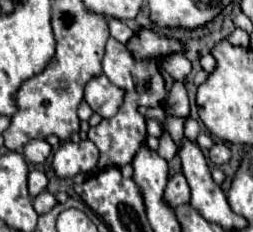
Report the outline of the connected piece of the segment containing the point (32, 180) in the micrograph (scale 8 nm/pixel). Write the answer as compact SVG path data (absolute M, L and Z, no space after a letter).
M33 169L33 171L29 173L29 195L31 195L31 197L37 197L37 195L39 195L41 191L45 191L45 189L47 189L47 177L45 177L45 173Z

